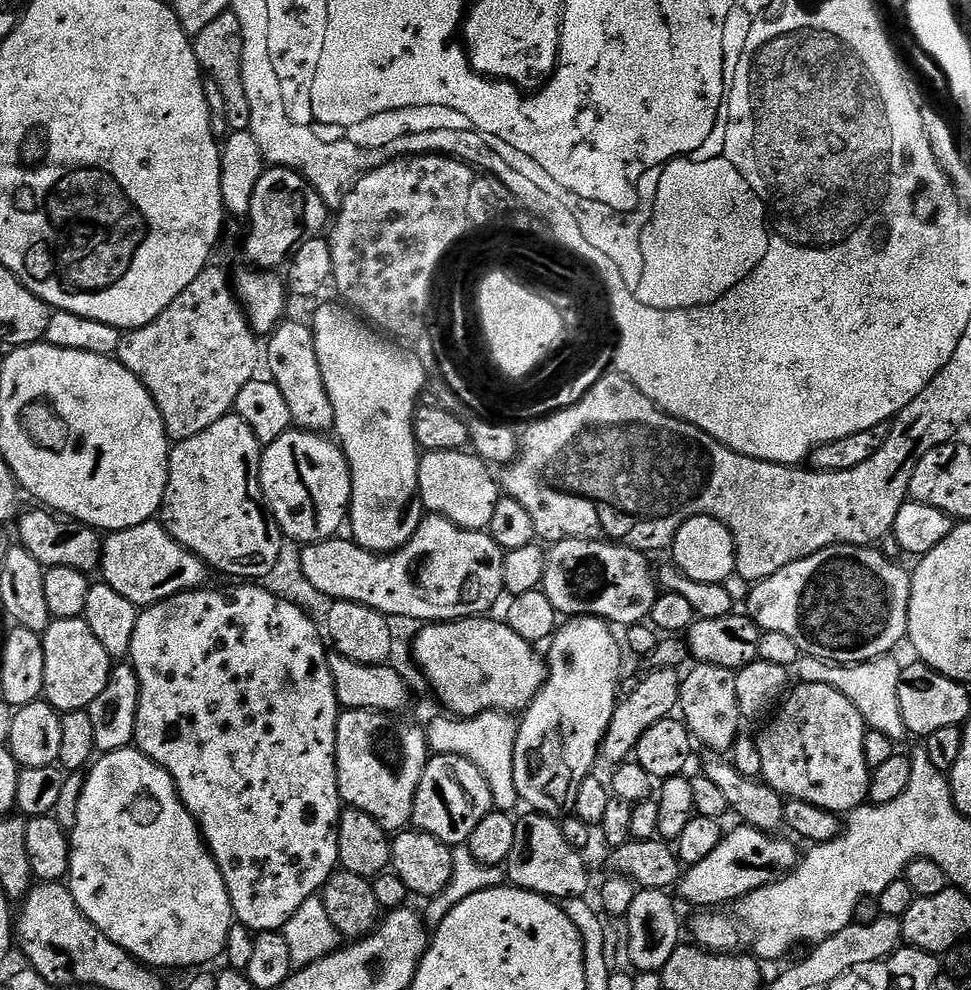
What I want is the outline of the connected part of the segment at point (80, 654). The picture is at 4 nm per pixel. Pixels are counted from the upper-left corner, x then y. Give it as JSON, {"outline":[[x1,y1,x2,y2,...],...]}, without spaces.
{"outline":[[82,618,67,622,49,623,48,629,42,633,44,646,44,691,43,699,54,707,56,712,67,714,70,712,82,712,87,710,92,703,106,690,108,679,112,677,114,661,108,655,108,651,102,646,90,630,87,622]]}

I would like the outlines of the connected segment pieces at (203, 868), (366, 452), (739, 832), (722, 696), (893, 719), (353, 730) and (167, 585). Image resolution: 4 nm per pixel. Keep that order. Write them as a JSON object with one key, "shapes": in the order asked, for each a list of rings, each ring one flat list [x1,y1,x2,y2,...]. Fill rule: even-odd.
{"shapes":[[[132,746,123,748,118,752,105,753,99,759,87,769,86,775,88,777,84,780,84,789,81,790,80,801,76,804,76,821,72,824,72,832,70,830,71,848,69,850,66,887,71,892,78,910,100,935,128,953,134,961,147,966,149,969,196,968,199,964,208,964,211,960,218,959,228,944,228,935,231,934,232,928,234,929,232,904,228,901,223,880,221,880,215,863,206,851,195,826,195,821,185,811,184,804,181,803,180,795,176,793,176,787,172,780,169,779,167,773]],[[324,306,324,308,318,309,316,313,310,316,310,326,318,326,319,346,313,346,313,349,316,351,316,358,318,366,320,367,322,382,324,383,324,392,328,396,328,406,332,410,330,424,333,429,336,427,337,437,335,436,335,439,338,441,339,447,343,449,345,453,350,454,351,494,349,496,349,507,346,513,346,518,348,521,348,531,350,530,352,534,352,536,350,535,351,541,356,544,358,548,372,554,391,554,401,548,401,546,413,536,413,532,419,524,417,519,406,520,408,504,411,498,413,501,413,498,417,493,417,470,420,461,420,452,416,447,412,426,416,414,414,402,416,400,416,391,418,391,416,378,412,375,412,371,408,368,406,362,401,360,401,358,395,357,394,354,380,349,373,341,368,341,364,336,360,335,350,323,346,322,344,316,337,312,334,307]],[[740,826,732,833,725,835,720,844,706,858,689,867,681,875,678,883,680,896,688,904,697,904,700,910,712,910,715,904,728,904,740,901,743,896,752,896,759,888,765,888,767,884,773,883,781,874,787,874,796,867,798,855,796,856,796,844,784,838,770,840,764,838,765,833,751,826]],[[696,666,680,681,678,712,690,733,704,748,712,752,728,752,736,740,742,717,736,705,736,681,733,673,724,668],[682,715,684,716,682,716]],[[893,655,881,656,870,663,849,666,829,665,822,660,810,657,799,657,797,661,796,672,799,681,809,684,825,684,838,689,853,704,857,705,869,727,874,726,890,736,898,735,900,730,902,732,901,715,894,708,894,704,888,702,888,700,894,700,892,689,904,675,904,669]],[[351,710,345,711,340,717,340,721,336,724,336,777,338,778,338,786,340,787,340,799,349,809,361,812,368,816,368,819,384,834,396,834,401,830,409,827,412,819,412,807,414,806,414,798,418,790,418,782,424,773,424,767,428,765,430,759,430,751,428,743,425,740,425,733,419,728,404,728,395,736,392,732,387,732,384,729,384,724,379,715,370,712,354,712]],[[149,522,125,532,115,532,103,541,98,569,108,588,143,610,161,604,179,592,190,592,201,587,206,568,185,549,170,539,168,532,158,522]]]}

